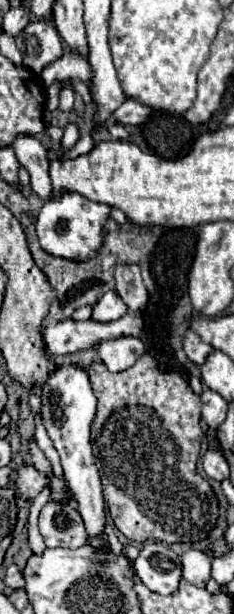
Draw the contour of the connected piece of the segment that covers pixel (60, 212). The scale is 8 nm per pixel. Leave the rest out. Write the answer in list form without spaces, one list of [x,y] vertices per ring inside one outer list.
[[[62,191],[60,197],[52,197],[40,209],[36,221],[36,233],[40,237],[40,245],[46,253],[66,257],[66,259],[88,259],[96,255],[102,245],[102,227],[110,213],[110,207],[104,203],[90,201],[74,191]]]

